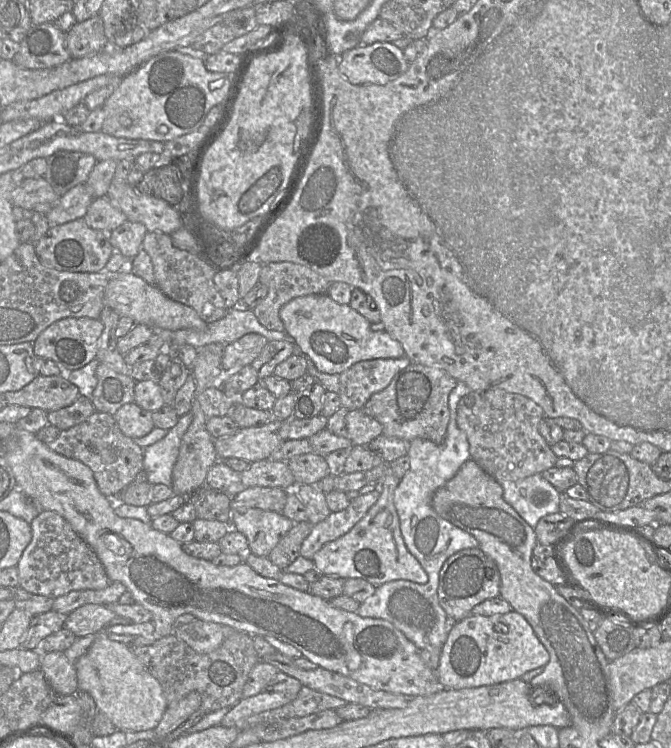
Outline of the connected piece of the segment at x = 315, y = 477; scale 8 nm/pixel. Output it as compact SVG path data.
M314 453L294 456L287 461L297 485L314 485L330 474L328 464L324 457Z

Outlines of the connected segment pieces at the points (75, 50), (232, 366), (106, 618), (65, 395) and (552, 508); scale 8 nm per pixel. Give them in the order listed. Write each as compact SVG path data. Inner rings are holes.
M99 14L83 22L76 22L65 33L65 37L71 58L93 55L110 47Z
M248 333L225 346L222 357L223 374L251 365L267 343L268 340L264 336Z
M86 604L71 612L64 623L64 628L76 637L98 634L116 617L116 614L106 605Z
M36 376L22 389L3 394L8 404L56 411L73 404L80 396L76 385L58 376Z
M534 474L517 481L499 481L504 499L534 529L539 520L559 512L561 492L542 474Z

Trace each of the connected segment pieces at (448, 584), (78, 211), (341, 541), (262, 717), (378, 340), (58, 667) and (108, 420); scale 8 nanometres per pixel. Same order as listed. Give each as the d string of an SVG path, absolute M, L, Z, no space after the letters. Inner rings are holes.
M479 547L466 548L466 549L463 549L463 550L460 550L459 552L457 552L457 553L453 554L452 556L450 556L445 561L445 563L443 564L443 566L441 568L441 571L440 571L440 574L439 574L439 584L438 584L437 594L438 594L439 604L444 609L444 611L446 612L449 619L452 622L462 620L462 619L466 618L467 616L469 616L470 614L472 614L472 609L476 605L478 605L479 603L481 603L481 602L483 602L487 599L500 596L500 573L499 573L499 570L498 570L496 564L494 563L494 561L491 560Z
M79 184L64 195L60 196L56 204L46 213L49 226L65 224L84 218L93 198L87 191L85 184Z
M387 465L382 480L376 484L380 493L377 502L367 514L340 538L326 543L313 557L315 568L323 575L342 579L364 579L378 587L394 580L409 580L419 584L428 581L428 574L409 552L400 529L394 505L394 492L401 479Z
M302 686L296 699L290 703L279 708L251 715L239 721L236 727L240 732L262 723L274 722L278 719L304 717L327 709L336 710L346 703L343 699Z
M327 293L310 294L291 300L280 309L280 318L285 326L285 332L294 339L295 344L301 350L301 354L312 360L315 367L323 373L340 375L354 364L364 360L405 356L399 341L390 336L382 327L373 326L349 304L336 303Z
M64 652L42 654L40 670L57 696L75 695L78 691L75 666Z
M95 411L84 422L61 431L54 441L46 445L56 453L88 466L100 492L110 499L121 494L143 471L143 449L122 433L114 416L108 413Z

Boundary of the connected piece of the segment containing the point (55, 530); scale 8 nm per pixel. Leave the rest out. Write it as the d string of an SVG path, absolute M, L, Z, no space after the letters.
M42 510L30 523L32 539L17 564L19 586L33 595L50 598L71 591L102 590L110 581L94 550L57 512Z

